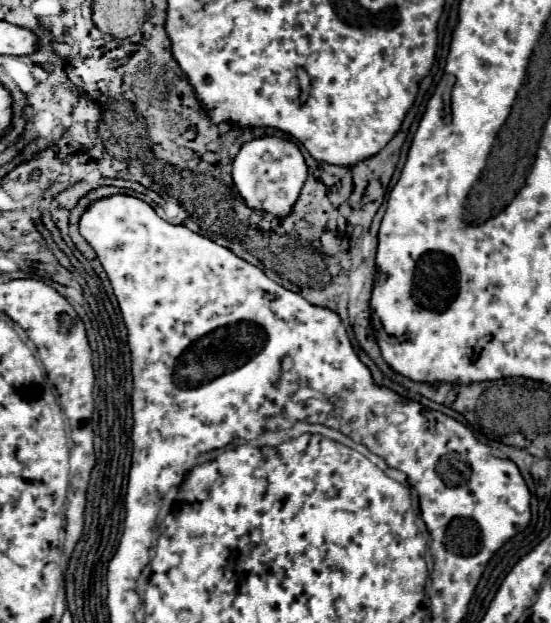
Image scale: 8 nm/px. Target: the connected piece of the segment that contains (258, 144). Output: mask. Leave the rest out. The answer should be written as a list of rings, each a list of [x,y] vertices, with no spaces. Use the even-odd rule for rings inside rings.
[[[262,137],[246,143],[232,163],[234,187],[250,209],[270,213],[278,219],[292,213],[292,207],[300,195],[300,189],[308,177],[308,167],[300,149],[280,137]]]

